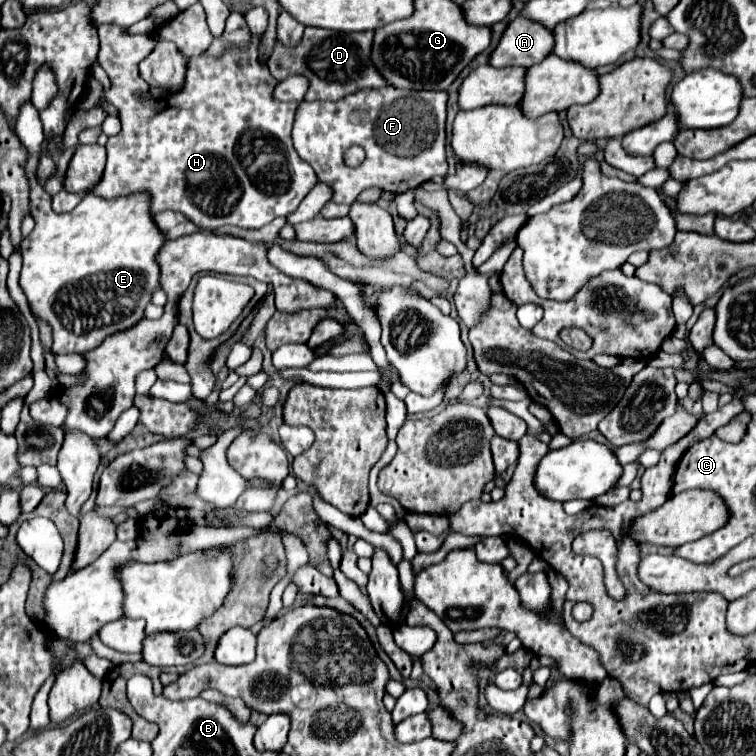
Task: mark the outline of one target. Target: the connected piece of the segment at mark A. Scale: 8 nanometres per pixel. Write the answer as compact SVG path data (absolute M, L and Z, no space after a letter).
M515 18L505 28L497 48L491 52L489 64L495 68L505 66L529 68L541 62L549 54L549 48L553 48L551 30L537 22Z

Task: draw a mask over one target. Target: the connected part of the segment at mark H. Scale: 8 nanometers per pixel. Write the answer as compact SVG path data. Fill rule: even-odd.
M105 26L105 28L97 28L97 31L100 40L99 60L97 62L101 64L101 68L111 78L111 90L105 92L103 98L119 108L119 118L121 118L123 128L121 128L121 132L117 136L111 136L109 142L107 142L107 166L103 170L101 180L93 188L83 192L83 196L85 194L93 194L93 196L99 196L99 198L105 198L105 200L113 200L113 198L121 198L121 196L147 194L149 196L149 210L153 214L163 212L163 210L181 212L189 220L193 220L201 230L217 230L217 228L227 226L227 224L229 226L239 226L239 228L263 228L265 224L269 224L277 216L289 216L289 214L293 214L297 210L297 206L303 202L303 198L309 194L309 190L317 184L317 174L313 172L313 168L305 160L301 160L297 156L297 152L293 148L291 126L293 126L293 116L295 116L297 104L285 104L285 102L273 100L273 86L277 84L277 80L269 74L269 68L259 64L259 60L257 60L257 56L259 56L259 52L257 52L259 36L252 34L251 44L247 48L229 46L225 50L225 56L221 56L221 58L199 56L199 58L189 60L189 76L187 76L187 82L185 82L185 88L181 90L181 94L175 94L173 98L169 98L165 110L155 110L149 104L135 104L135 96L133 96L135 92L145 92L147 90L147 84L139 78L137 64L153 50L153 40L149 40L145 34L141 34L141 36L125 34L125 28L109 28L109 26ZM229 192L233 192L233 206L225 204L225 198L227 198Z

